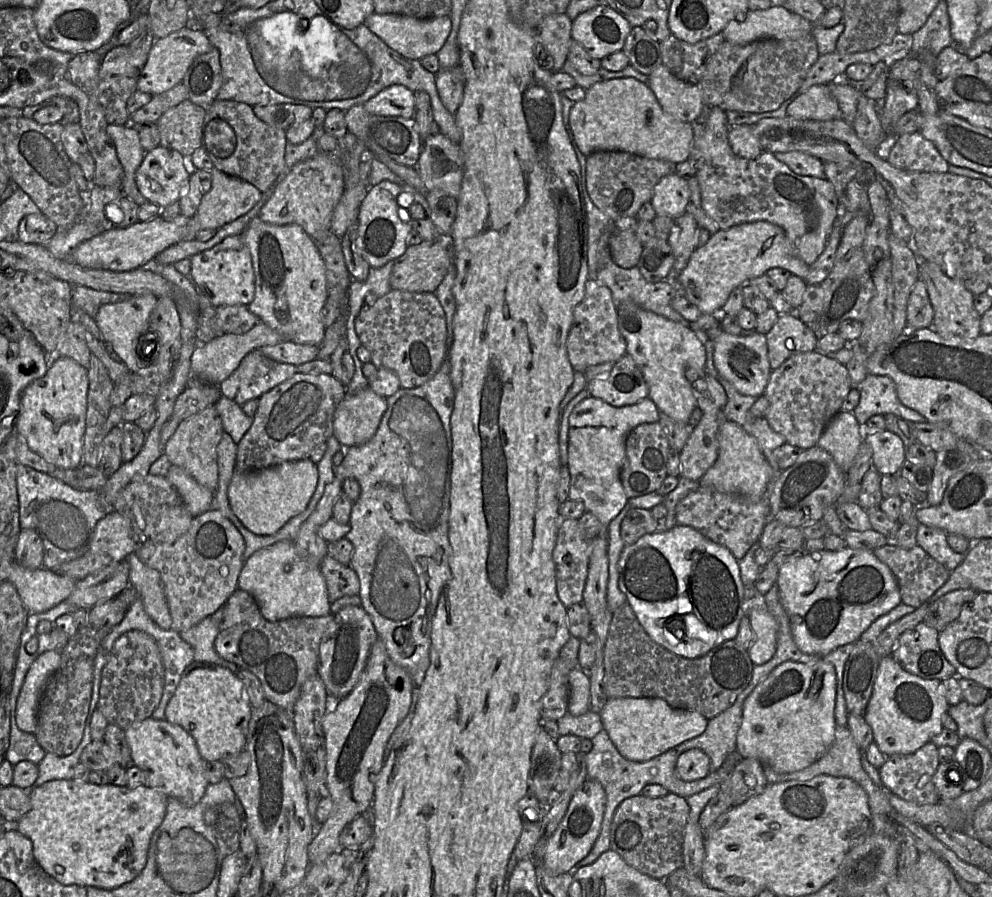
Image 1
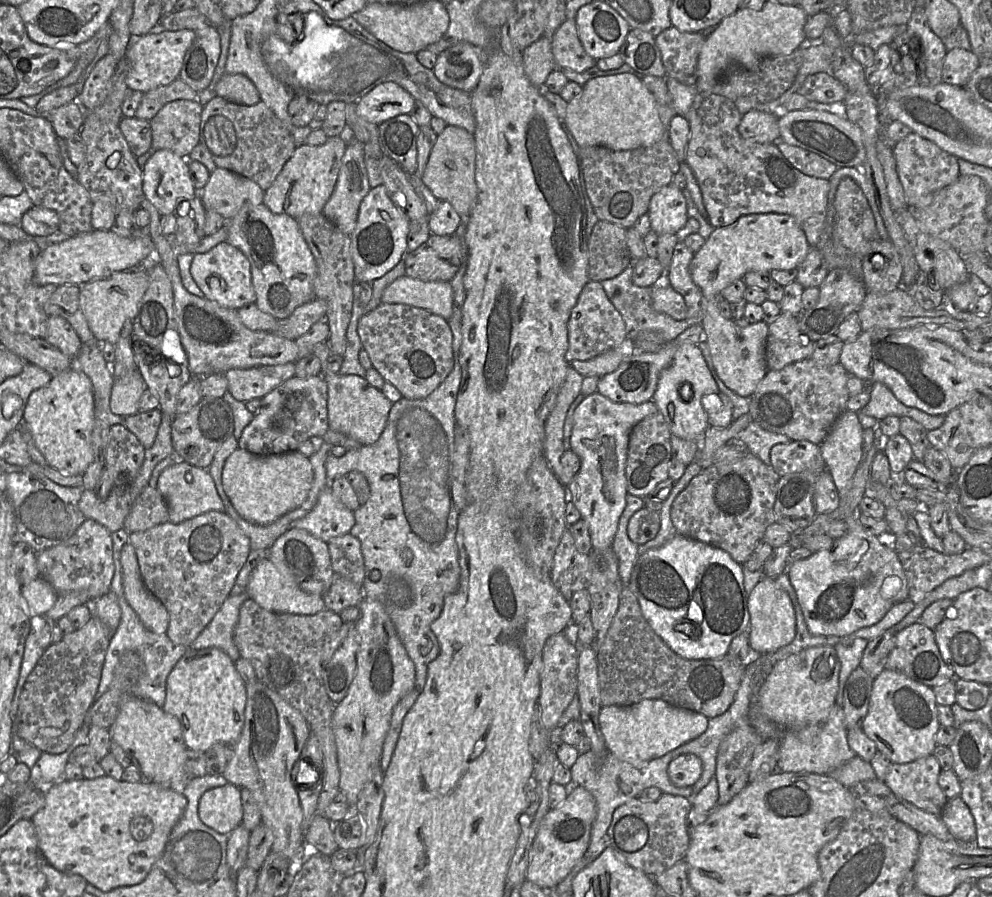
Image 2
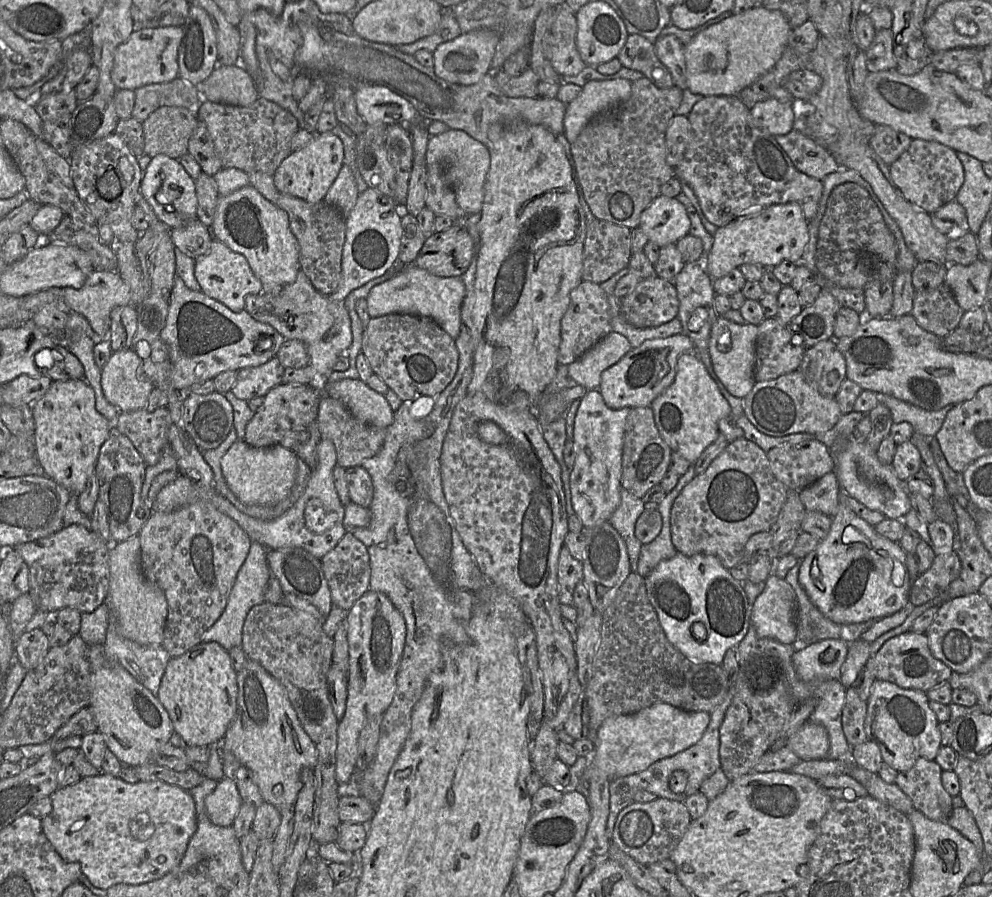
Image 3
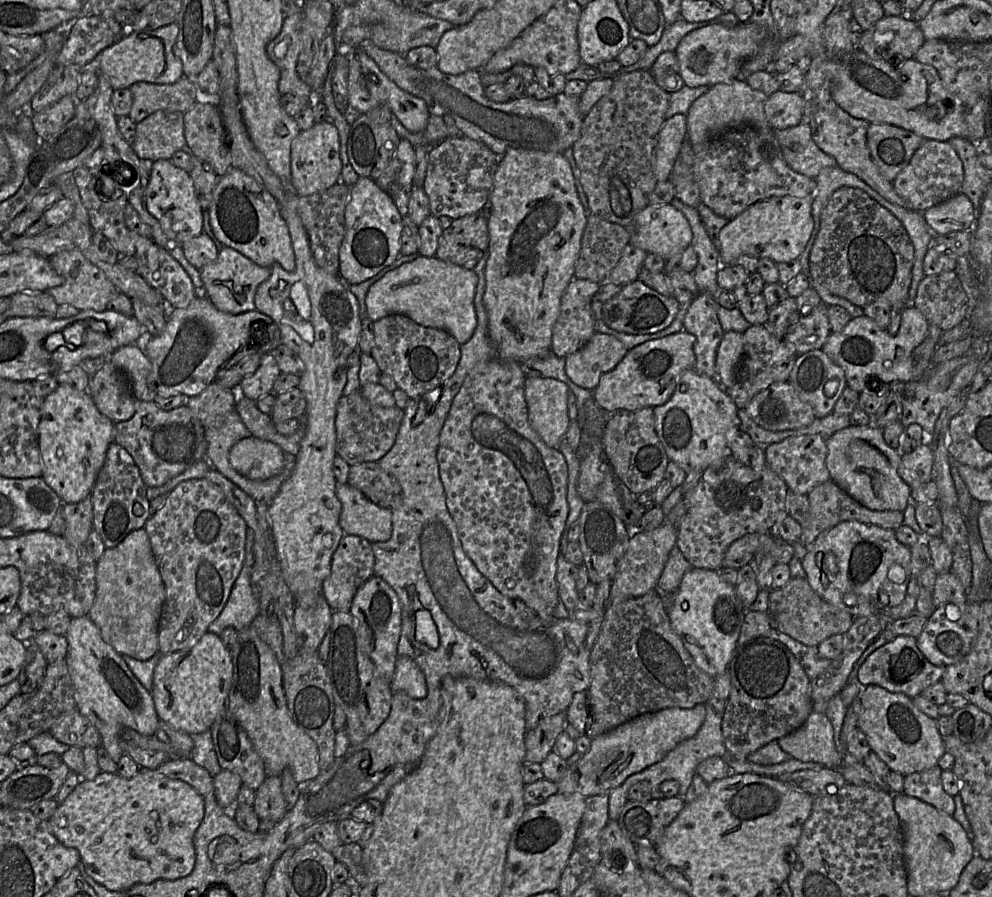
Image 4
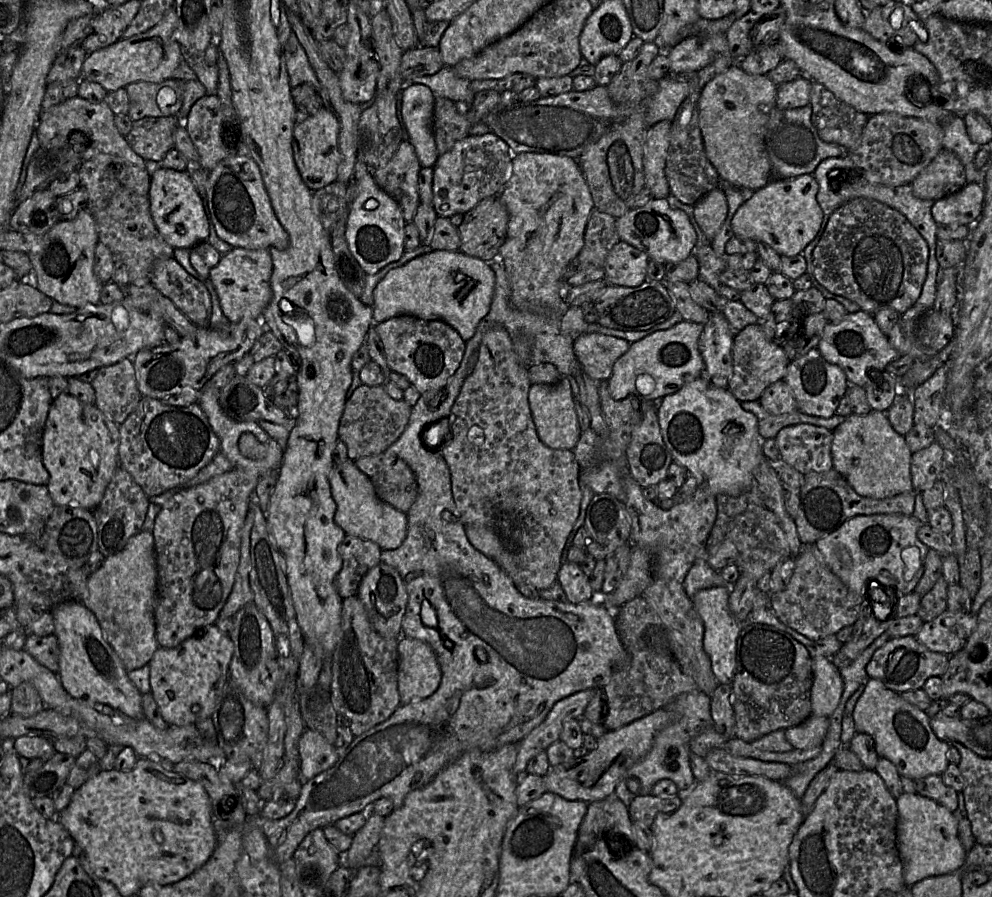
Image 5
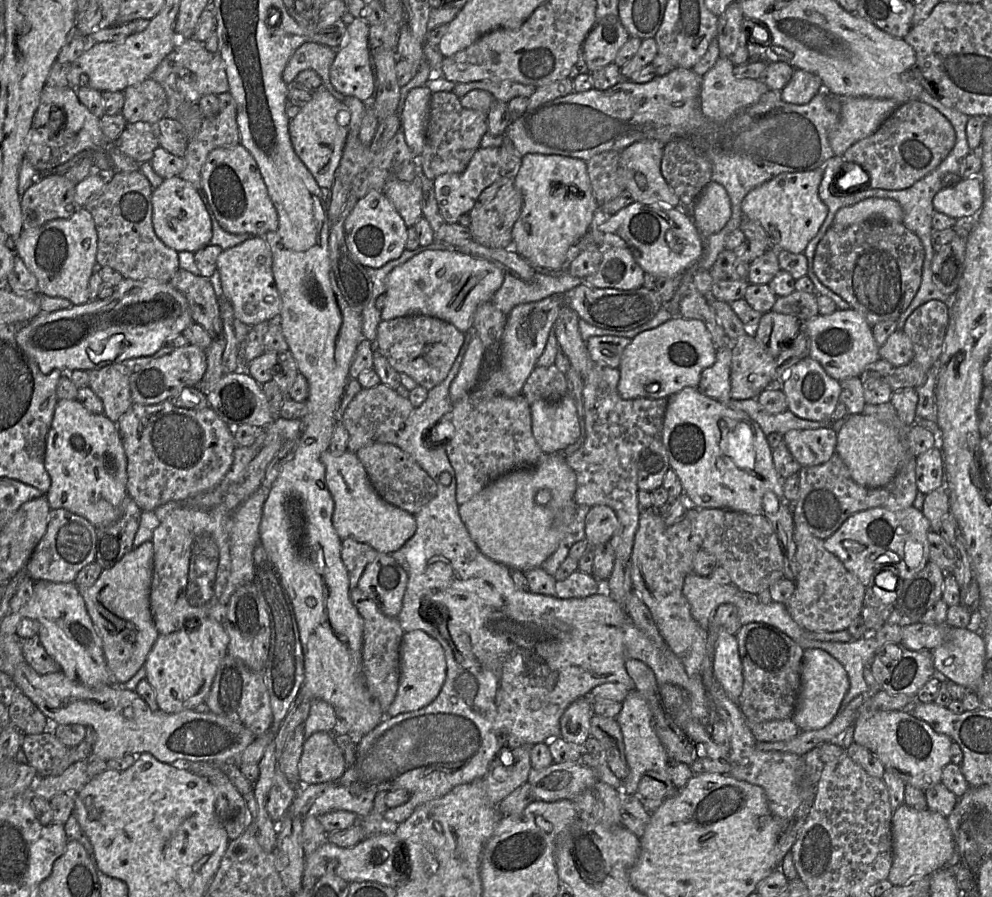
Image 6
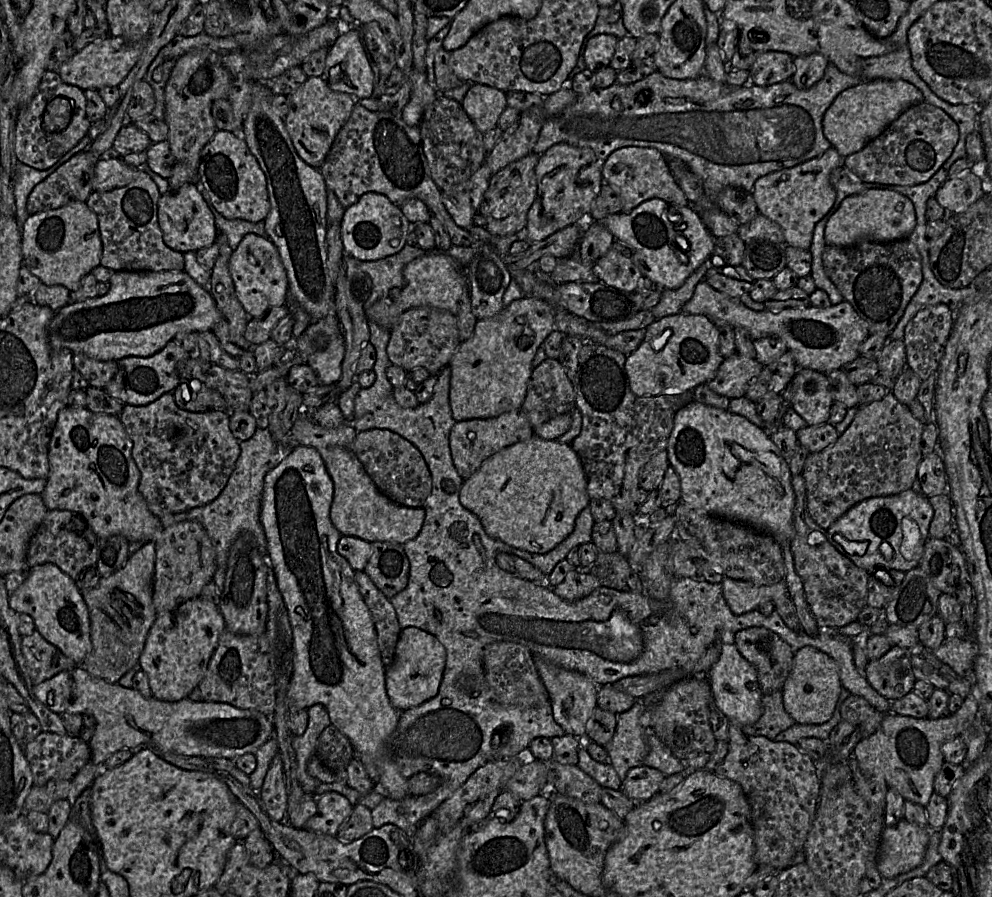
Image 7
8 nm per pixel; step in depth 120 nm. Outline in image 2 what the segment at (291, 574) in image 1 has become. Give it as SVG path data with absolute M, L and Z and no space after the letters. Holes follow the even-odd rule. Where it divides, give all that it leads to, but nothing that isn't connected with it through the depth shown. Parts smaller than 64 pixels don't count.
M265 557L255 567L246 587L249 598L274 613L314 615L325 609L320 595L302 591L288 570L279 570Z

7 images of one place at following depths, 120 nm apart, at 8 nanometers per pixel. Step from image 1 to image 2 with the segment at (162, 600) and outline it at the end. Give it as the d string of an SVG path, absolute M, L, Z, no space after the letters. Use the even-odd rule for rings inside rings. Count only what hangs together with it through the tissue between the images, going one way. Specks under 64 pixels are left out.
M127 542L120 554L125 598L144 626L156 634L167 632L169 616L163 603L144 585L134 547Z

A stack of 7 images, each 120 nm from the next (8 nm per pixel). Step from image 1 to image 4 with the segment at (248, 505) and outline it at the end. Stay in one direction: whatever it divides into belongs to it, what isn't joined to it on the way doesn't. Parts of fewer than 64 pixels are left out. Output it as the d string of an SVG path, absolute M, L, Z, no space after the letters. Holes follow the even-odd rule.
M249 436L231 448L229 463L248 479L265 480L283 470L284 451L273 442Z

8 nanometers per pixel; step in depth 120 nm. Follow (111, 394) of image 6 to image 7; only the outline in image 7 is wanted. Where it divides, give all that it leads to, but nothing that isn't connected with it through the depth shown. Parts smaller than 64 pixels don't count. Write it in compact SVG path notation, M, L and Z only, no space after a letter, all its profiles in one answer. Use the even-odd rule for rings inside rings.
M82 354L73 355L74 370L88 382L88 387L104 389L118 370L116 361L97 361Z

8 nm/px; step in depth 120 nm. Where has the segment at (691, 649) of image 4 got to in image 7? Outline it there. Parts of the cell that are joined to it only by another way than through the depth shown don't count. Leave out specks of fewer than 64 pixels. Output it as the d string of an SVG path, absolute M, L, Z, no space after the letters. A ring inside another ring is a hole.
M725 642L716 663L708 672L712 698L730 722L754 724L762 715L761 692L757 671L738 651L734 642Z

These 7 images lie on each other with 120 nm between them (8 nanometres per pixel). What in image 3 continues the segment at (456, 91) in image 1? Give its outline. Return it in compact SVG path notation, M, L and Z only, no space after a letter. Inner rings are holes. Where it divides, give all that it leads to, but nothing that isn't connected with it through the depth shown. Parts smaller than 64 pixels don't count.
M488 29L462 33L453 40L440 44L434 51L434 72L441 79L459 85L473 85L490 72L500 36Z

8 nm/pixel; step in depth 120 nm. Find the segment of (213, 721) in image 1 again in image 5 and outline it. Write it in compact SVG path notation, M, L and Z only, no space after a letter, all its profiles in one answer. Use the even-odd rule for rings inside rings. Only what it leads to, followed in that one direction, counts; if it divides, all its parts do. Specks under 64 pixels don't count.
M214 624L197 629L192 637L174 648L158 646L149 662L149 681L153 698L163 719L169 725L196 724L200 720L212 716L222 689L229 679L229 666L233 652L234 646L229 635L222 633Z

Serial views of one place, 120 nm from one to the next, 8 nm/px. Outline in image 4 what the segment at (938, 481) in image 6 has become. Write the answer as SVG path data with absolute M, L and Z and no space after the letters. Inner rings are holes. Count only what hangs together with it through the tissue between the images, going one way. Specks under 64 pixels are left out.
M923 443L908 453L902 453L898 468L900 477L910 488L932 480L934 454L928 443Z

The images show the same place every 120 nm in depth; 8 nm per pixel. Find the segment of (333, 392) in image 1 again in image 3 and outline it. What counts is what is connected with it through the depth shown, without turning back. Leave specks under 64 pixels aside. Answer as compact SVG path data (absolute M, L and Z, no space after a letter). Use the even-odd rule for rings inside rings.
M280 384L265 396L261 408L246 426L243 441L255 448L279 444L290 431L308 430L316 421L322 392L310 384Z

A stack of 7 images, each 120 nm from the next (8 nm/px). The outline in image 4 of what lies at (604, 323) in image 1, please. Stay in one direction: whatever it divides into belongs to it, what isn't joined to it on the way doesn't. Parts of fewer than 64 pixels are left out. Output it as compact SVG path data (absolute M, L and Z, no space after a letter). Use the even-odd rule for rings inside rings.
M578 278L568 284L552 332L551 350L557 356L566 358L584 346L595 333L591 303L599 287L597 282Z

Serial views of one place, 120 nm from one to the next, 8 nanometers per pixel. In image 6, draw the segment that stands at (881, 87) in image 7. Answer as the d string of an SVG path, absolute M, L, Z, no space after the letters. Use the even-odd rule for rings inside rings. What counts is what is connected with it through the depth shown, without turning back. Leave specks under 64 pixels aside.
M840 97L841 111L835 128L829 135L829 144L833 153L843 157L845 151L858 141L869 137L901 105L890 99L868 97Z

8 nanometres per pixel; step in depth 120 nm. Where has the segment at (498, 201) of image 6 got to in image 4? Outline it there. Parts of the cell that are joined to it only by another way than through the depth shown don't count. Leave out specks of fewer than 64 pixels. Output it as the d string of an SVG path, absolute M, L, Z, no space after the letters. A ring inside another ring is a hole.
M480 211L453 219L439 238L435 257L473 269L488 247L488 218Z

